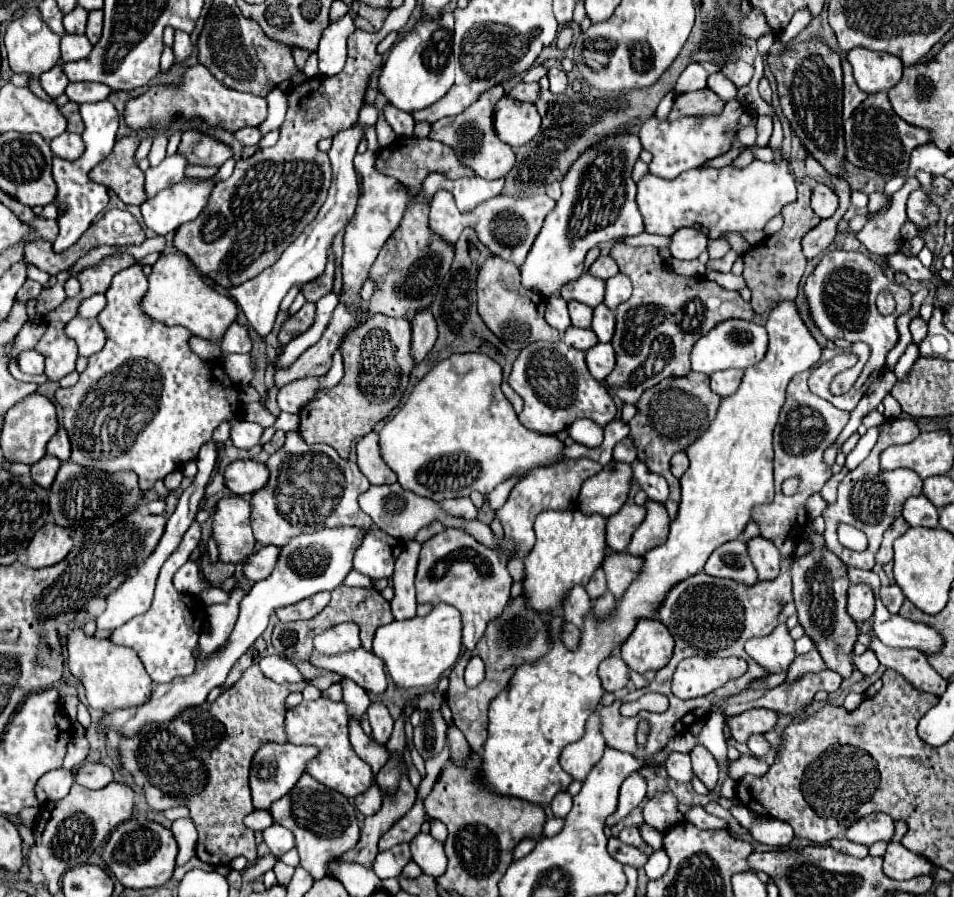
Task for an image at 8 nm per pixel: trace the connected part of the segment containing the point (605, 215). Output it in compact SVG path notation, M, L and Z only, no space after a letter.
M615 135L605 139L603 143L591 147L589 151L585 151L573 165L571 171L565 175L565 179L561 181L561 189L563 195L557 201L557 207L551 211L551 215L547 215L527 259L523 261L523 265L519 267L519 275L521 275L521 285L537 295L543 293L543 297L551 297L557 295L563 285L579 279L585 273L585 255L591 247L597 247L603 241L609 239L621 239L621 237L631 237L631 235L639 235L645 231L643 225L643 217L639 213L637 201L635 201L635 181L631 179L631 171L635 161L639 159L641 153L641 143L637 135Z

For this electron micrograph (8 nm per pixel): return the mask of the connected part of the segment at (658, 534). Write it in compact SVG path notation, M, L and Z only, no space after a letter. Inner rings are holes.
M649 501L645 507L647 507L647 517L637 527L631 543L627 545L627 553L635 555L635 557L643 557L647 551L661 545L669 535L671 521L667 517L665 507L659 503L653 503L653 501Z

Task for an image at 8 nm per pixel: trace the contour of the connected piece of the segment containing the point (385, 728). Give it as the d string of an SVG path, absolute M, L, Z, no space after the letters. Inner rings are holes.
M371 701L369 709L367 709L367 717L373 729L373 739L379 739L379 743L387 743L387 739L391 737L393 731L393 717L387 709L385 703L381 701Z

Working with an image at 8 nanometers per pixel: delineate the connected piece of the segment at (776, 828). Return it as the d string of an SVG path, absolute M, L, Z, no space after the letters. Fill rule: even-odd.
M737 805L731 809L735 819L751 833L751 837L759 843L765 845L775 845L775 847L787 847L793 841L793 831L785 821L773 819L773 817L757 817L755 813L747 811L747 807Z

